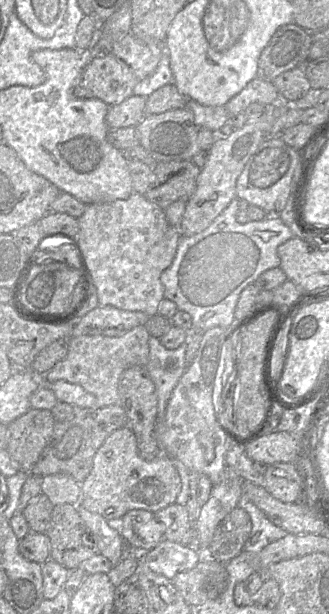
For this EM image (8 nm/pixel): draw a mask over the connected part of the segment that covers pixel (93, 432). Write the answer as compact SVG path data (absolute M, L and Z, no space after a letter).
M57 401L51 413L54 419L52 436L32 467L31 475L45 477L65 474L81 483L90 473L94 456L104 440L113 431L128 425L126 412L119 403L100 408L83 408Z

